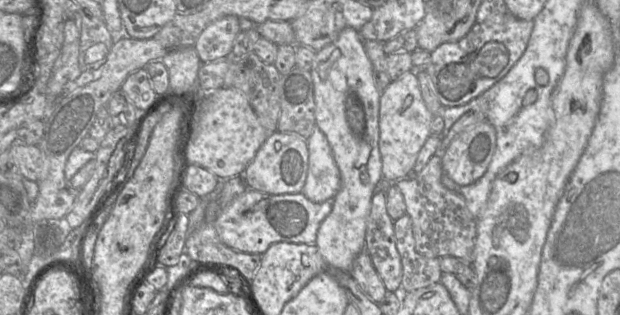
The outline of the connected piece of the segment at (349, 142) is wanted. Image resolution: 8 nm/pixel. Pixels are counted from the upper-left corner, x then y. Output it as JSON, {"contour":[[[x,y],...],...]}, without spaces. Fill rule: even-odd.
{"contour":[[[344,28],[335,41],[316,51],[310,69],[314,88],[315,125],[326,136],[341,176],[340,190],[332,199],[331,212],[320,224],[315,244],[330,266],[346,271],[350,271],[355,258],[365,249],[372,196],[377,184],[383,179],[379,151],[381,92],[374,83],[373,65],[364,50],[364,41],[355,29]]]}

